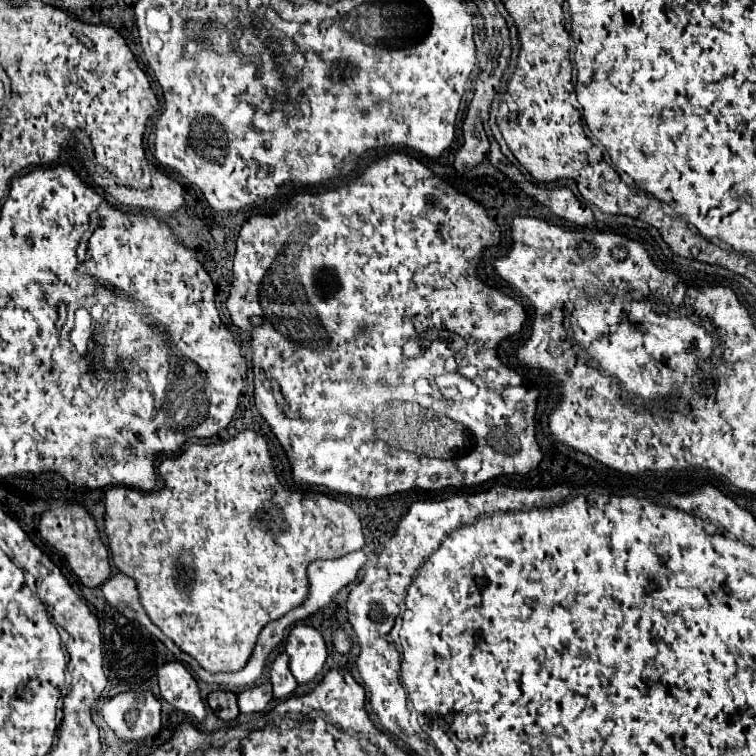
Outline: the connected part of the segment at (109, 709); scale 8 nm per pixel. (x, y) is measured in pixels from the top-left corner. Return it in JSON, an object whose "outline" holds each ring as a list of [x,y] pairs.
{"outline":[[[127,692],[107,700],[101,708],[107,726],[125,742],[143,742],[161,730],[161,704],[151,692]]]}

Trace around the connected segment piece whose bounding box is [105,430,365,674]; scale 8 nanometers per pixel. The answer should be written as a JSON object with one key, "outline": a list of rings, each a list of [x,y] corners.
{"outline":[[[243,430],[235,438],[221,442],[221,444],[191,444],[187,450],[183,450],[179,456],[163,458],[159,464],[159,476],[163,478],[163,488],[157,491],[144,492],[125,486],[117,486],[105,492],[105,536],[107,546],[113,552],[113,566],[133,578],[137,582],[141,606],[145,608],[151,622],[161,628],[161,632],[171,638],[185,654],[193,656],[201,668],[205,668],[211,674],[217,672],[237,672],[245,666],[249,656],[253,654],[253,646],[257,644],[259,632],[265,628],[265,624],[275,622],[275,618],[281,618],[289,610],[301,606],[305,602],[305,596],[309,596],[309,580],[307,580],[307,566],[315,560],[329,560],[329,558],[341,558],[349,552],[361,550],[365,546],[363,526],[359,516],[349,506],[326,494],[313,491],[290,491],[279,484],[275,474],[273,456],[269,450],[267,440],[253,432]]]}

